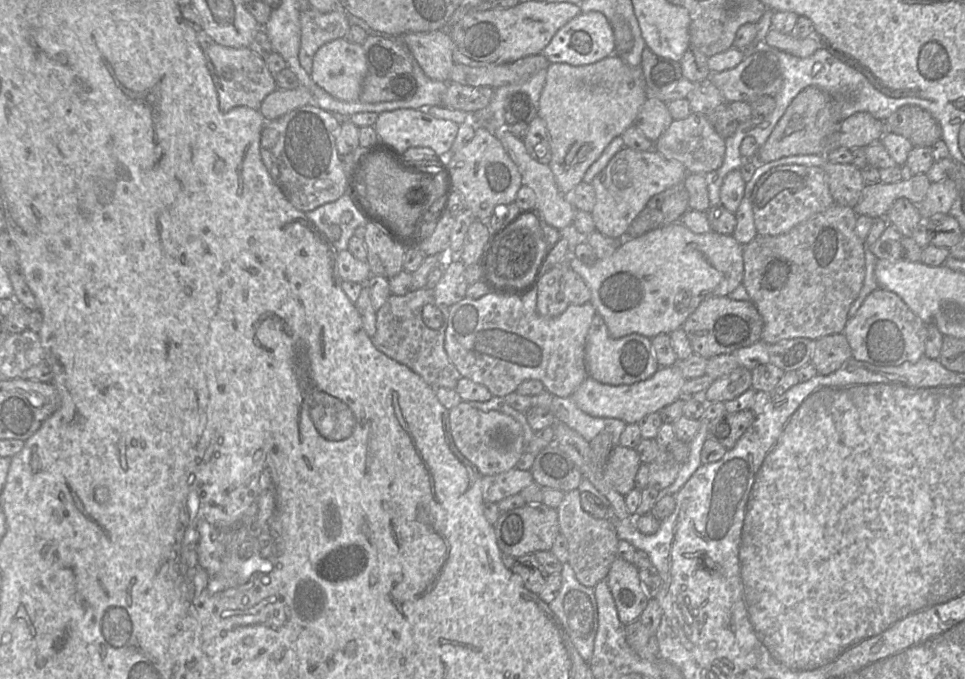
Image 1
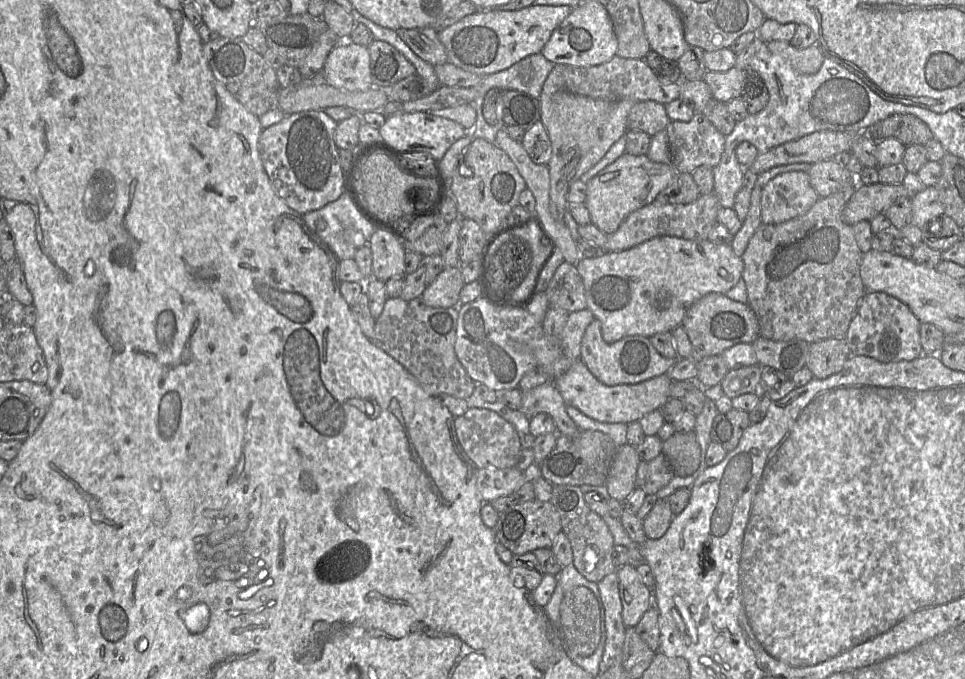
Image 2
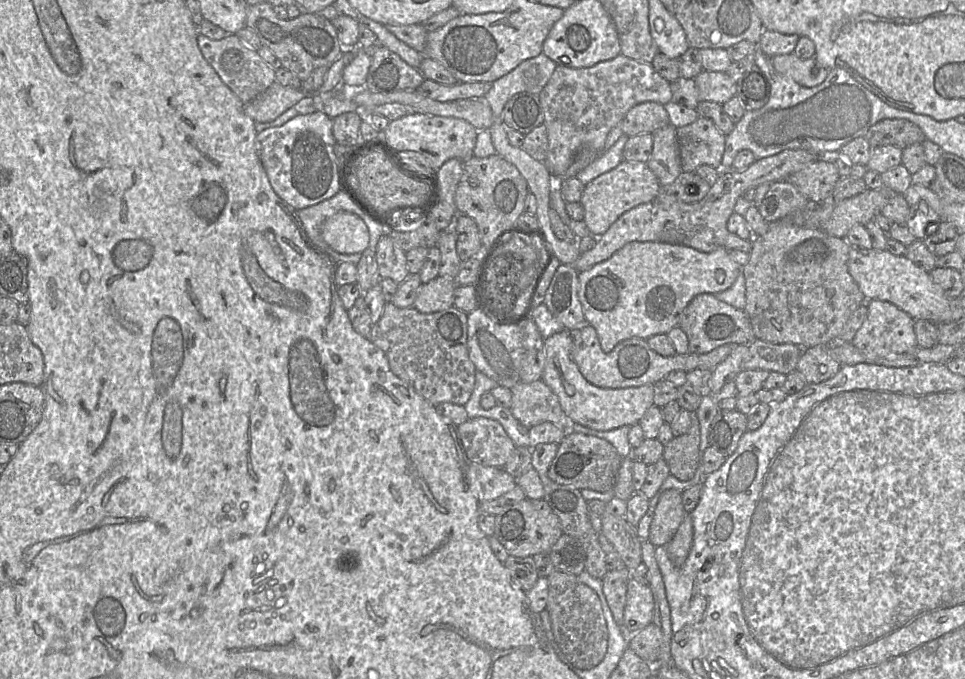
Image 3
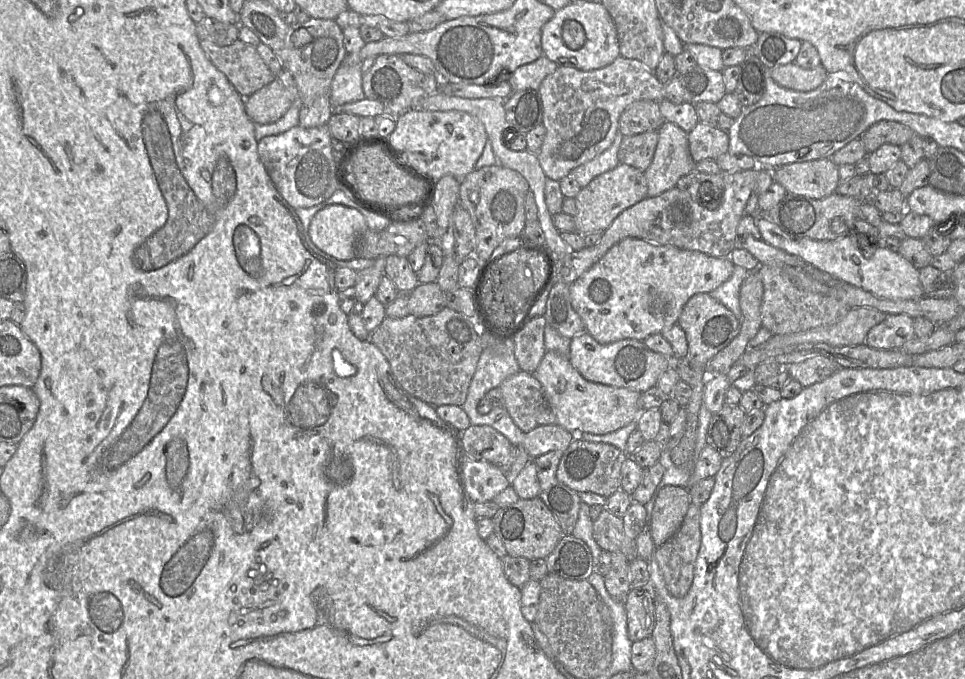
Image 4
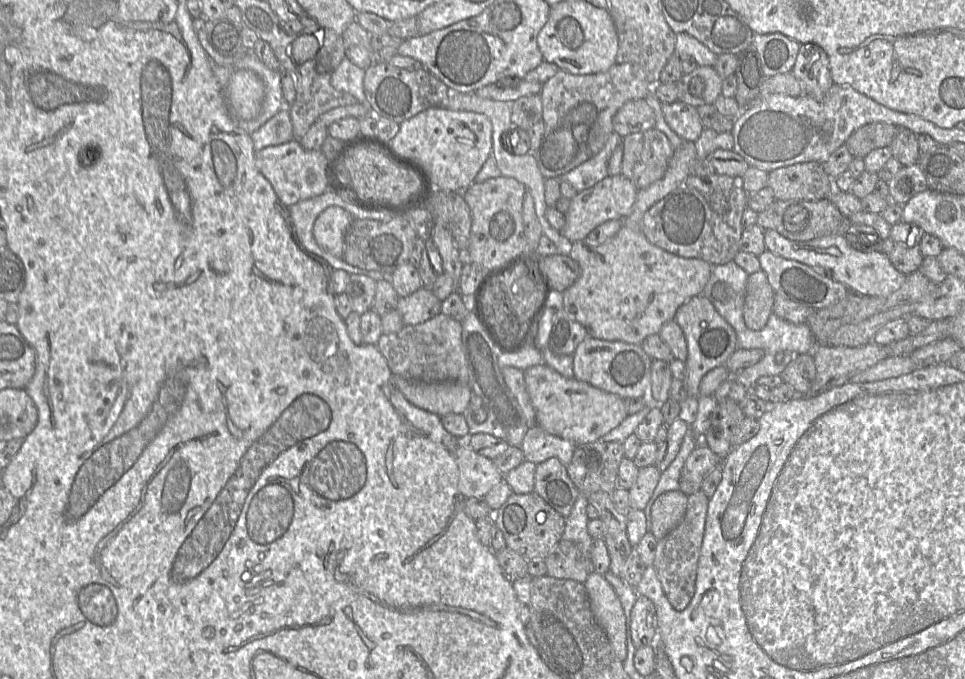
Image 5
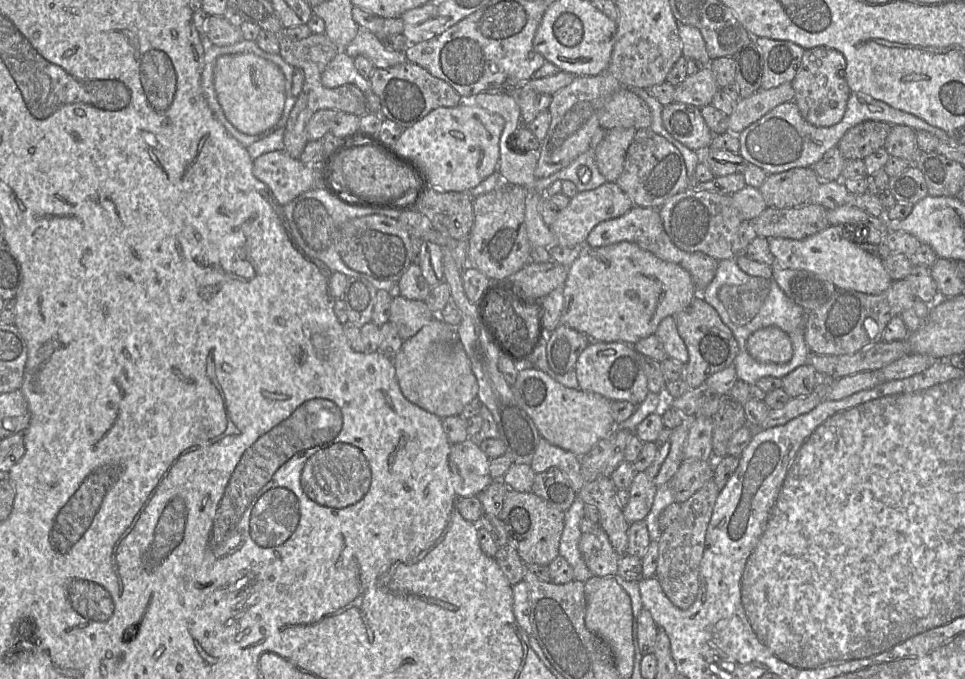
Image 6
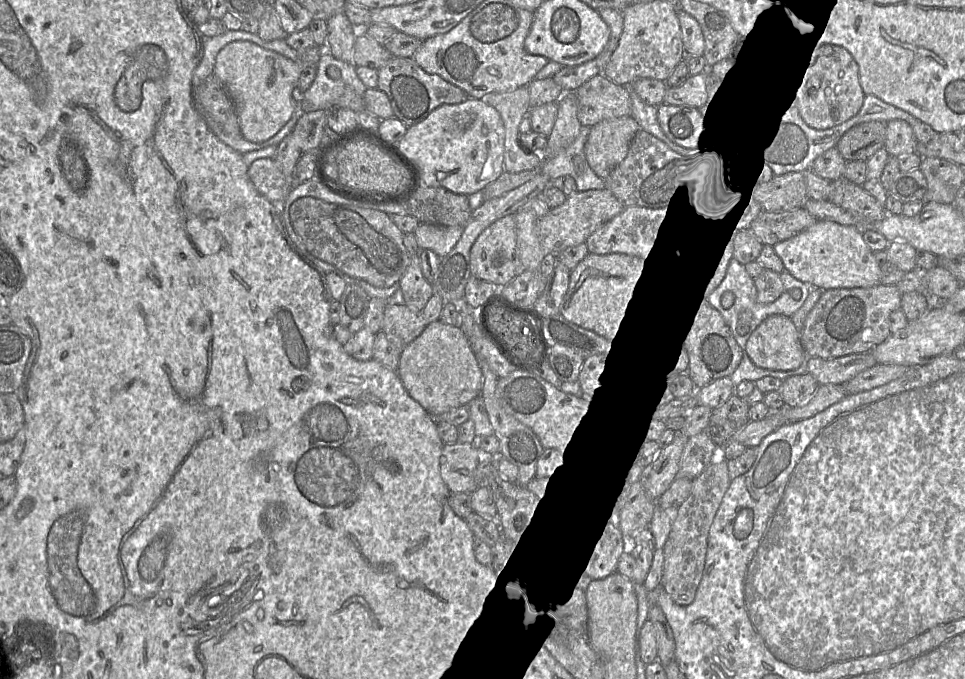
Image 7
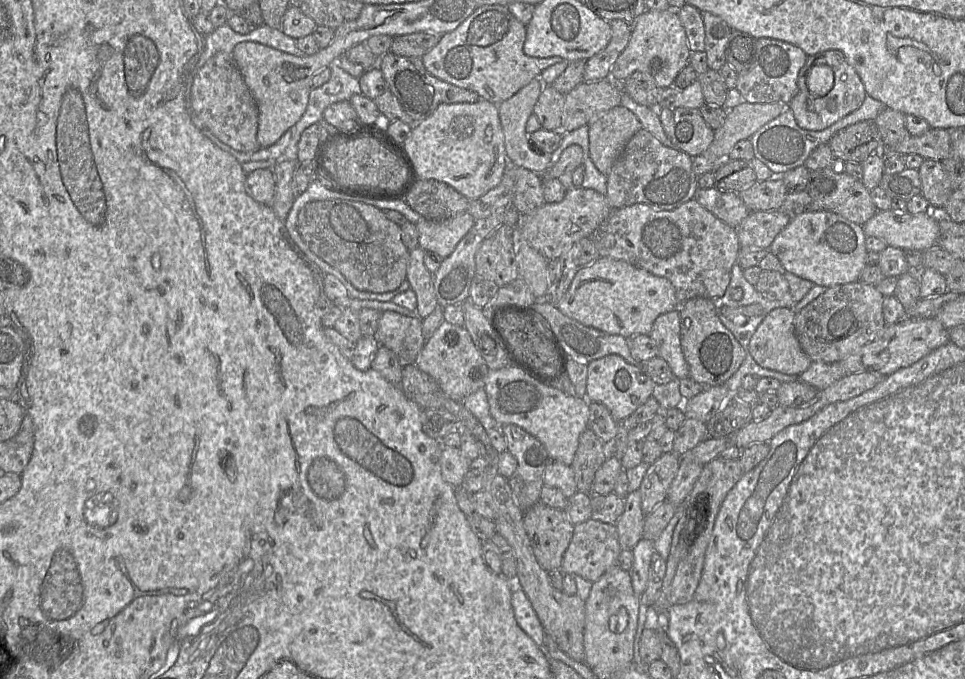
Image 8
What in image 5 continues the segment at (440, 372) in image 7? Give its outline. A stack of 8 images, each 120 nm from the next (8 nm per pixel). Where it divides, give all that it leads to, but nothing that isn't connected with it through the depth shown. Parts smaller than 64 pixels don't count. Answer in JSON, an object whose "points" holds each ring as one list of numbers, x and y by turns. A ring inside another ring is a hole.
{"points":[[393,375,396,387,416,407,438,416,463,414,469,405,471,388,457,382,425,383]]}

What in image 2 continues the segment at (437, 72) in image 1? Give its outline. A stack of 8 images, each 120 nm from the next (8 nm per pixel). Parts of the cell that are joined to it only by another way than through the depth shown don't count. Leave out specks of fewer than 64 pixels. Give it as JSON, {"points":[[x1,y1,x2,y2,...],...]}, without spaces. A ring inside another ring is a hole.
{"points":[[433,27,402,28,398,29,396,33,418,57,432,66,447,62,446,49]]}

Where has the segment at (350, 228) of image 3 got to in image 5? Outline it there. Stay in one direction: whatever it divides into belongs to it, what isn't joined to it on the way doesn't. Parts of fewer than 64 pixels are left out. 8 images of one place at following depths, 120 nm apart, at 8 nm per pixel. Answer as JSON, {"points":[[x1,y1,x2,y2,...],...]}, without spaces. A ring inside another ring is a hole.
{"points":[[330,206,317,217,313,236,323,250,337,258,343,258,345,234,353,221,353,216,345,209]]}

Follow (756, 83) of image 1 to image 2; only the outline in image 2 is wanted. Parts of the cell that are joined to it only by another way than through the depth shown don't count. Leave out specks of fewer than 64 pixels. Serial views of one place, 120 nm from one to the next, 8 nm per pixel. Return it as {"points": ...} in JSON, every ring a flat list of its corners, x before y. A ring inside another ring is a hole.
{"points":[[736,66,725,72,707,71,703,80,709,85,715,100,728,103,741,97,748,71]]}

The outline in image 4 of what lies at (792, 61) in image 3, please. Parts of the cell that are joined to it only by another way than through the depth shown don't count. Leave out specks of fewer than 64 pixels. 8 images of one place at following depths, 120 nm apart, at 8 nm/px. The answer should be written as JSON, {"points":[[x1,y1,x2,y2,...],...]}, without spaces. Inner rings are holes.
{"points":[[795,62,774,67,771,77,780,86,796,91,812,91,827,78,828,72,822,64,815,68,803,68]]}

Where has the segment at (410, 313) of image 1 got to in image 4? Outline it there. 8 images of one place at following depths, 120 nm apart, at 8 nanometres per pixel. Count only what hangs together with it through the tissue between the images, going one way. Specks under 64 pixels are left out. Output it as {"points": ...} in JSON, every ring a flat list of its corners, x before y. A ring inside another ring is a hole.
{"points":[[449,307,425,317,417,317,411,314,403,318,386,316,376,330,370,333,369,340,385,356,392,375,405,392,433,407,440,405,462,406,464,404,482,353,481,329,473,318,469,318]]}

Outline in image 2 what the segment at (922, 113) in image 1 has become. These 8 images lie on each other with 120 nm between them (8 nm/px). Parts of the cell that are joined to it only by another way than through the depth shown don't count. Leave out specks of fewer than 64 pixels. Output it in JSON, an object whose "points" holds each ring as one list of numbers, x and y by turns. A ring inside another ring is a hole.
{"points":[[893,114,878,121,865,131,876,143,887,138,895,138,906,147,911,145,926,145,934,138,928,125,912,114]]}

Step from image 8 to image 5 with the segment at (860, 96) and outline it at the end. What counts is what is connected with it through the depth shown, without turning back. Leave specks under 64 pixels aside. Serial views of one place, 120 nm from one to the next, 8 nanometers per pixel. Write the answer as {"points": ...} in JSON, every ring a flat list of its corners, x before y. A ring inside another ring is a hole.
{"points":[[801,44,792,73,801,85,802,95,817,101,823,100,834,84,829,57,817,44]]}

